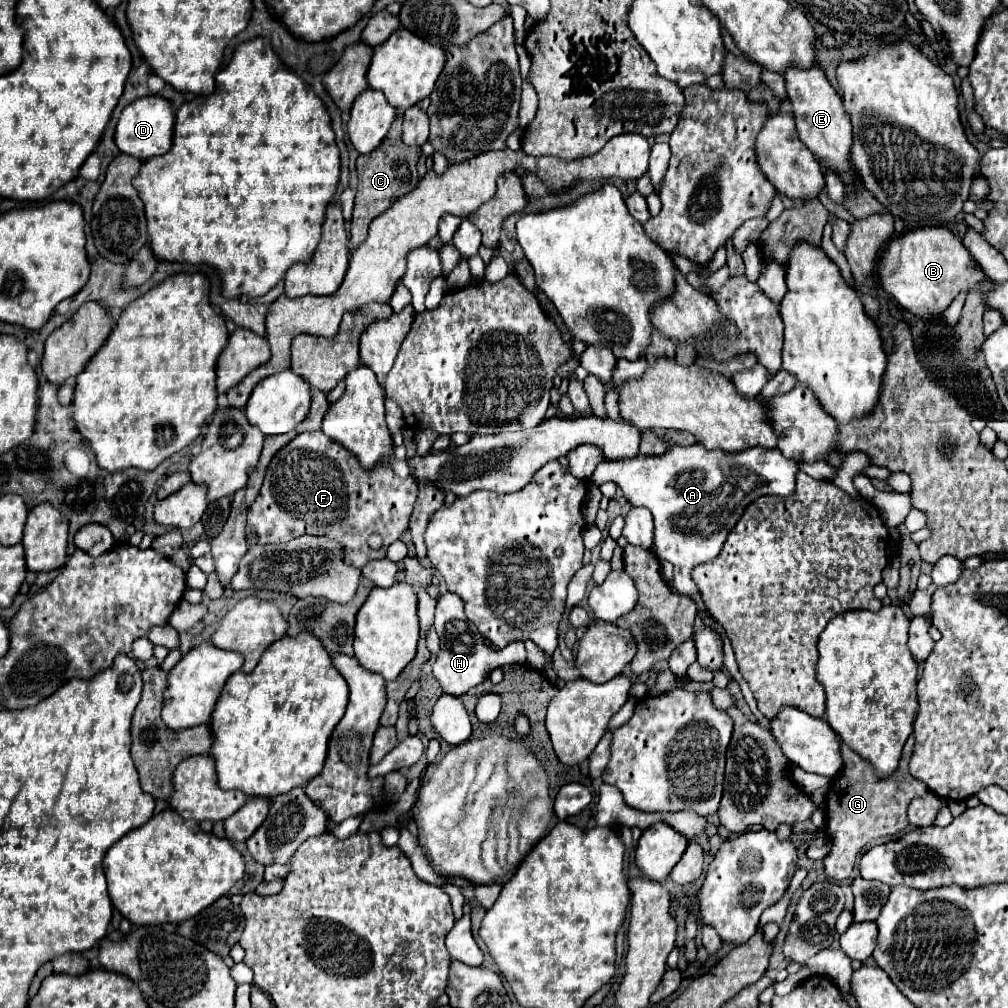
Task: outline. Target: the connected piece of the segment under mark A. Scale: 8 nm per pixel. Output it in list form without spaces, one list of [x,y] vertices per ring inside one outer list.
[[[693,444],[693,446],[671,446],[671,448],[669,448],[665,454],[661,454],[661,456],[637,454],[637,456],[633,456],[633,458],[613,460],[613,462],[611,462],[613,480],[609,480],[609,482],[615,482],[615,484],[621,488],[623,496],[631,502],[631,506],[643,506],[643,508],[649,508],[649,510],[651,510],[651,514],[653,514],[653,518],[655,518],[655,552],[657,552],[657,556],[659,556],[661,560],[669,560],[669,562],[675,566],[675,580],[673,580],[673,582],[675,582],[675,588],[677,588],[681,594],[687,594],[687,596],[689,596],[689,594],[695,594],[695,592],[697,592],[697,586],[695,586],[695,582],[693,582],[693,578],[691,578],[691,570],[693,570],[697,564],[711,562],[711,560],[717,558],[719,550],[723,548],[723,544],[725,544],[725,540],[727,540],[727,534],[733,530],[733,526],[739,522],[743,510],[745,510],[753,500],[757,500],[759,496],[767,496],[767,494],[777,494],[777,496],[789,496],[789,494],[793,494],[797,470],[799,470],[797,462],[795,462],[795,460],[787,460],[777,448],[767,450],[767,448],[763,448],[763,446],[755,446],[755,448],[747,448],[747,450],[743,450],[743,452],[723,452],[723,450],[707,450],[707,448],[703,448],[701,444]]]

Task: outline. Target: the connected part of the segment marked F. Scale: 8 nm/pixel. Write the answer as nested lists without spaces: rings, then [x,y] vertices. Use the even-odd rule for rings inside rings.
[[[321,430],[303,432],[295,436],[287,446],[283,446],[271,460],[261,492],[247,512],[247,534],[257,534],[257,544],[283,544],[291,538],[311,534],[311,536],[329,536],[337,540],[343,548],[343,562],[363,568],[369,560],[385,558],[385,552],[391,542],[399,540],[401,534],[409,528],[409,518],[417,500],[417,480],[415,476],[399,478],[389,464],[379,464],[367,472],[351,452],[339,448],[339,444],[327,440]],[[371,534],[383,536],[383,546],[371,550],[367,538]]]

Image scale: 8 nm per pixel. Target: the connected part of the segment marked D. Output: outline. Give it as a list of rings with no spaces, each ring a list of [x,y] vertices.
[[[155,94],[137,98],[129,106],[125,106],[121,112],[121,118],[115,128],[115,144],[123,154],[131,154],[139,158],[141,162],[145,162],[147,158],[165,154],[171,148],[173,124],[175,124],[175,114],[171,110],[169,100]]]

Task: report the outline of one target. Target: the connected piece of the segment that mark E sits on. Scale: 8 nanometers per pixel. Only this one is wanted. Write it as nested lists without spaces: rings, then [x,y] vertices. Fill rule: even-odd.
[[[815,62],[815,68],[807,68],[807,70],[799,70],[799,68],[787,68],[785,76],[785,88],[787,88],[787,96],[793,104],[793,114],[795,114],[795,122],[797,122],[797,132],[801,142],[817,156],[817,160],[821,160],[827,168],[837,170],[847,188],[855,186],[855,174],[851,168],[851,160],[849,160],[849,148],[851,148],[851,122],[849,116],[843,108],[843,102],[839,98],[839,94],[835,92],[835,88],[829,84],[829,80],[825,78],[823,68],[819,66],[819,62]]]

